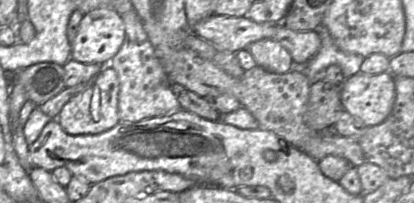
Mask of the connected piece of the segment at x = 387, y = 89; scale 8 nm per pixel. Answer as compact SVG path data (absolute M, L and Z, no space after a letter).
M387 71L374 75L358 72L347 78L340 90L344 110L367 127L384 122L396 99L394 77Z

